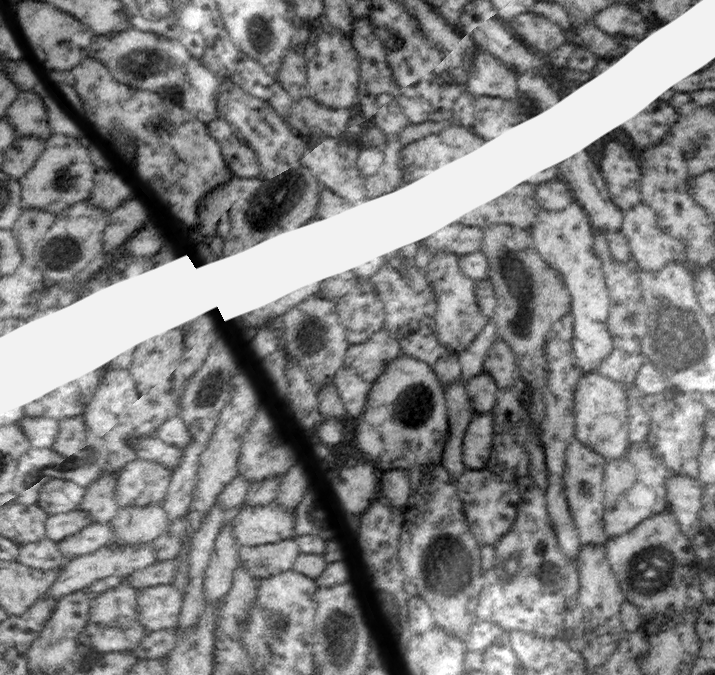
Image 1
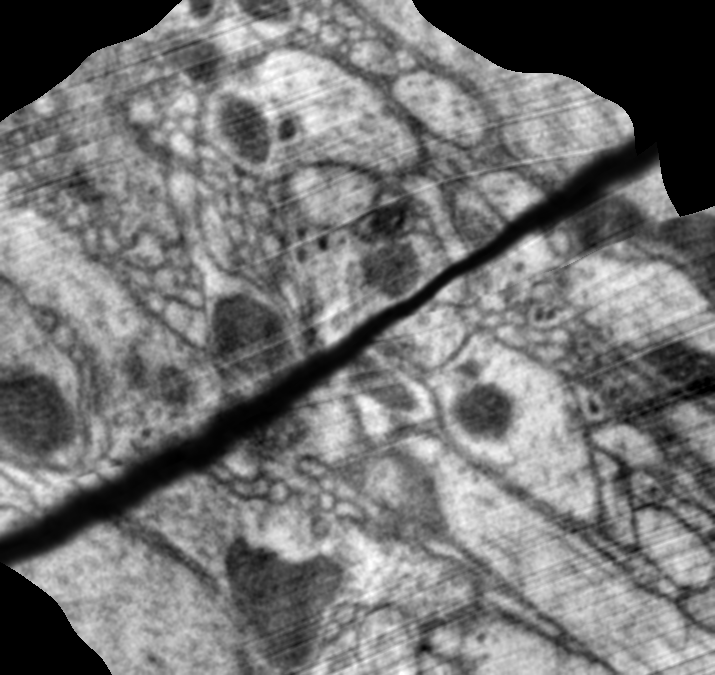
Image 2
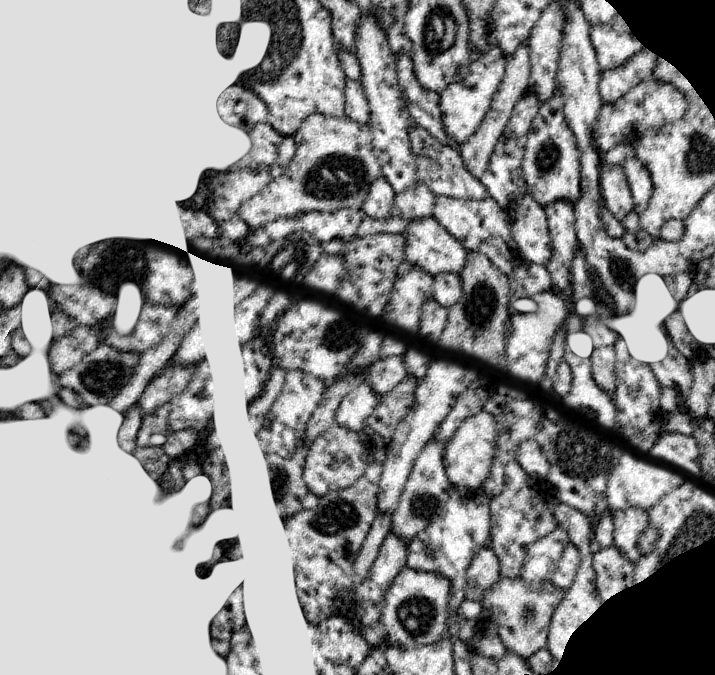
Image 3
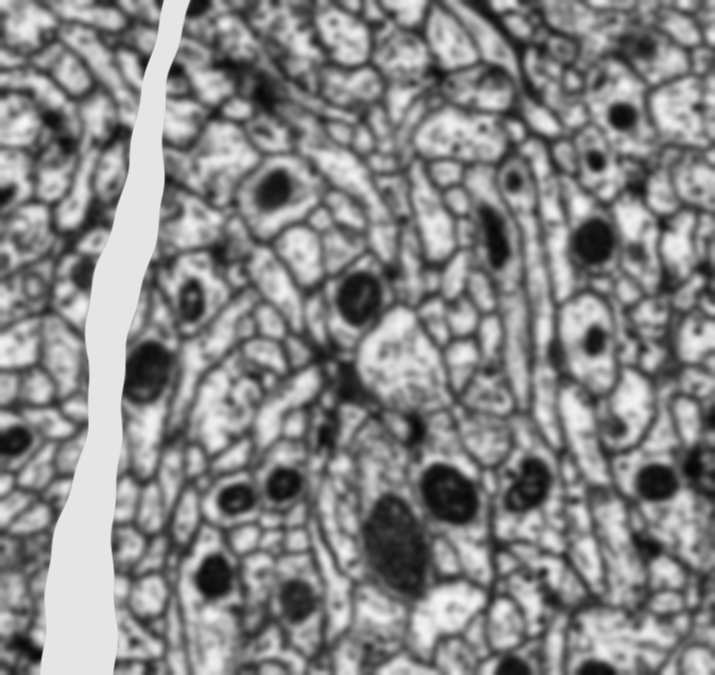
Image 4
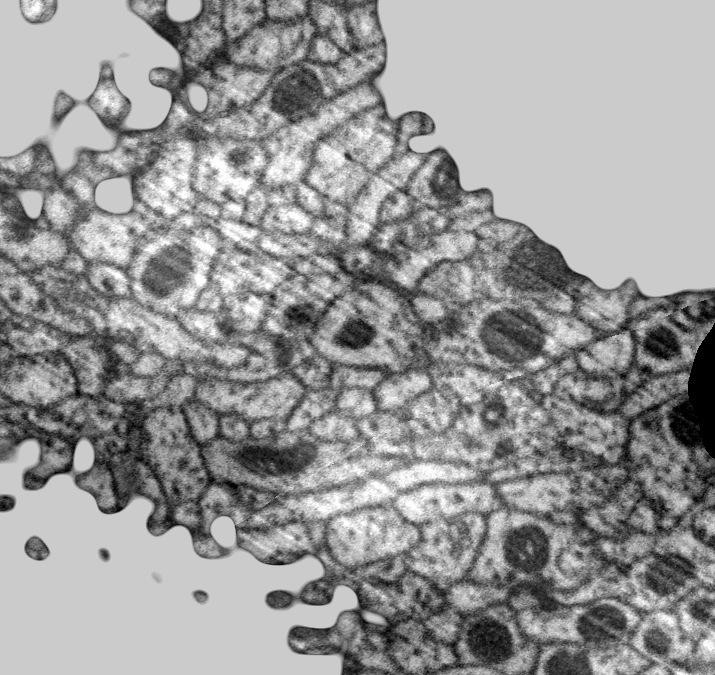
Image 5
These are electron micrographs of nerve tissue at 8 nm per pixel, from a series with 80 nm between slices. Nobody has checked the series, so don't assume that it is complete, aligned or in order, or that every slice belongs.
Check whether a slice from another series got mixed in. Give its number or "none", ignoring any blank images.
2

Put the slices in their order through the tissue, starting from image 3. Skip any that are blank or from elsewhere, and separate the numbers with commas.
3, 1, 5, 4

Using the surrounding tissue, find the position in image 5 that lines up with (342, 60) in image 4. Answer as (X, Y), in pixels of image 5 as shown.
(64, 375)

